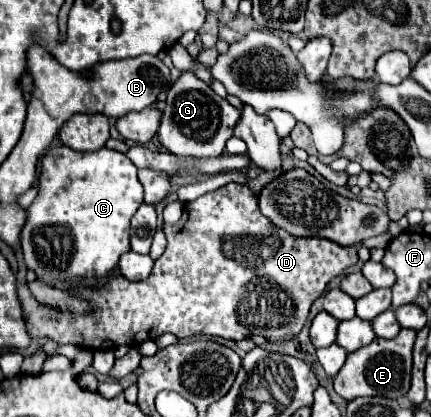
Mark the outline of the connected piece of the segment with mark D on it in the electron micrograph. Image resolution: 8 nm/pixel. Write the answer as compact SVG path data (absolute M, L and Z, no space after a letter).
M226 184L224 188L216 190L216 192L208 192L200 198L196 198L194 202L188 202L186 208L184 208L184 214L180 218L178 224L162 224L162 230L166 234L166 240L168 240L168 246L166 246L166 252L156 260L154 264L154 270L152 274L142 280L142 282L132 282L120 276L120 274L114 274L108 278L105 285L88 287L78 285L74 287L68 287L67 291L80 297L82 300L86 300L90 304L90 314L76 314L76 312L62 312L58 310L56 306L46 306L46 304L40 304L28 290L28 286L18 286L18 296L20 296L20 302L22 302L22 310L24 310L24 316L26 316L26 324L28 324L28 330L34 338L52 338L54 342L58 344L74 344L74 346L80 346L80 348L88 348L88 350L114 350L116 346L138 346L146 340L156 340L158 336L166 334L166 332L172 332L174 336L178 338L190 338L190 336L196 336L196 334L206 334L206 336L220 336L220 338L226 338L226 340L244 340L244 338L250 338L254 334L262 334L268 342L288 342L292 340L304 326L306 318L308 318L308 312L310 312L310 306L312 302L326 290L326 284L336 278L340 272L344 272L346 268L354 266L358 262L358 246L340 246L332 240L324 240L324 238L298 238L298 236L292 236L288 232L284 232L282 228L276 228L258 208L258 196L248 188L248 186L242 186L242 184Z

